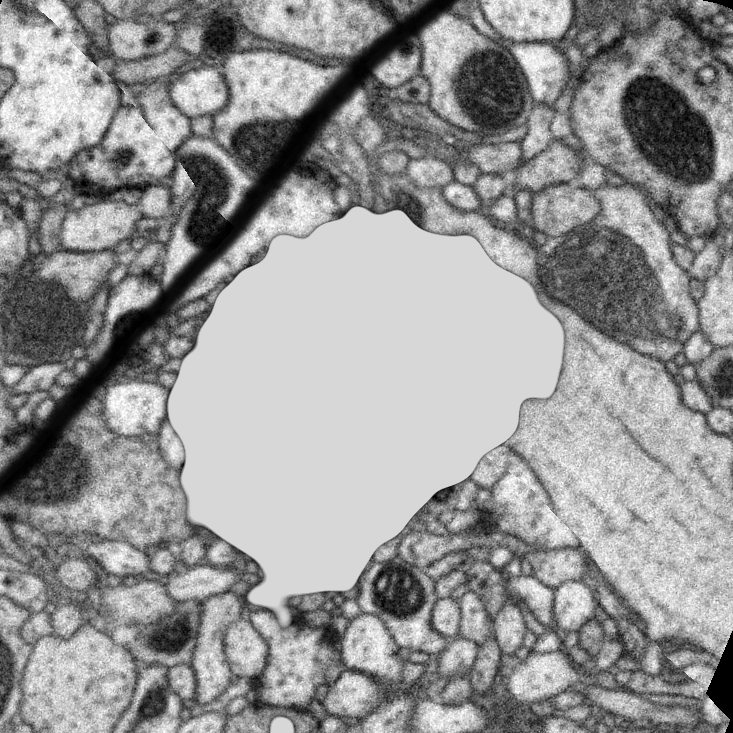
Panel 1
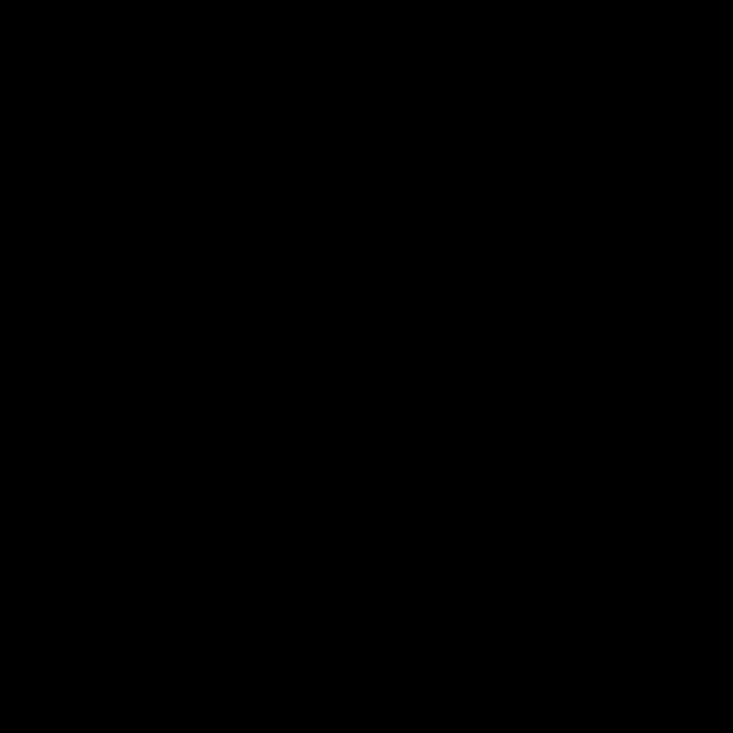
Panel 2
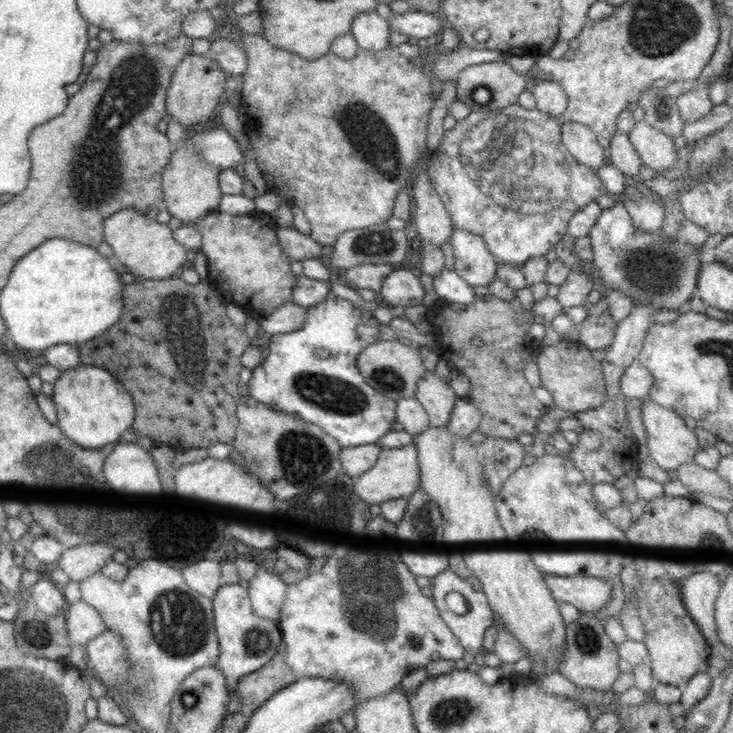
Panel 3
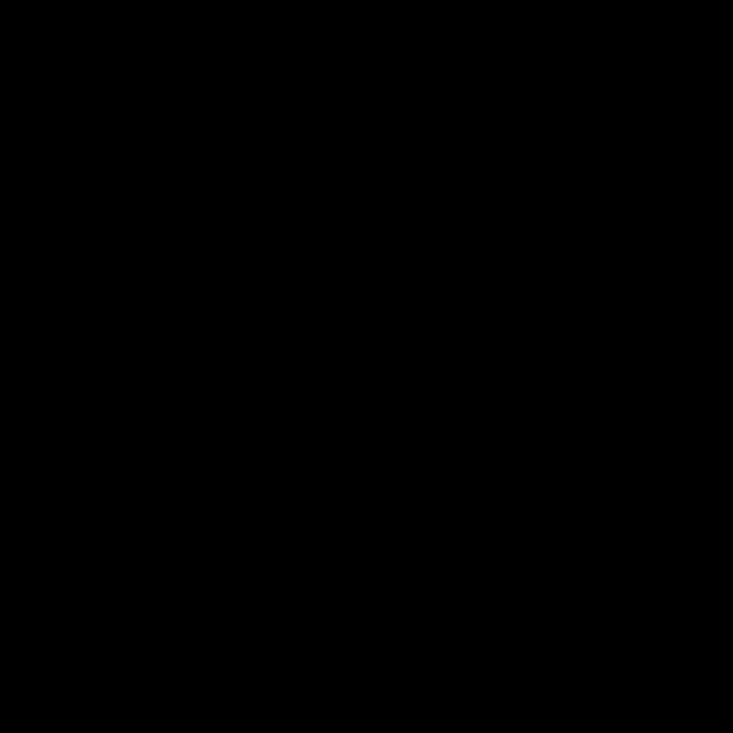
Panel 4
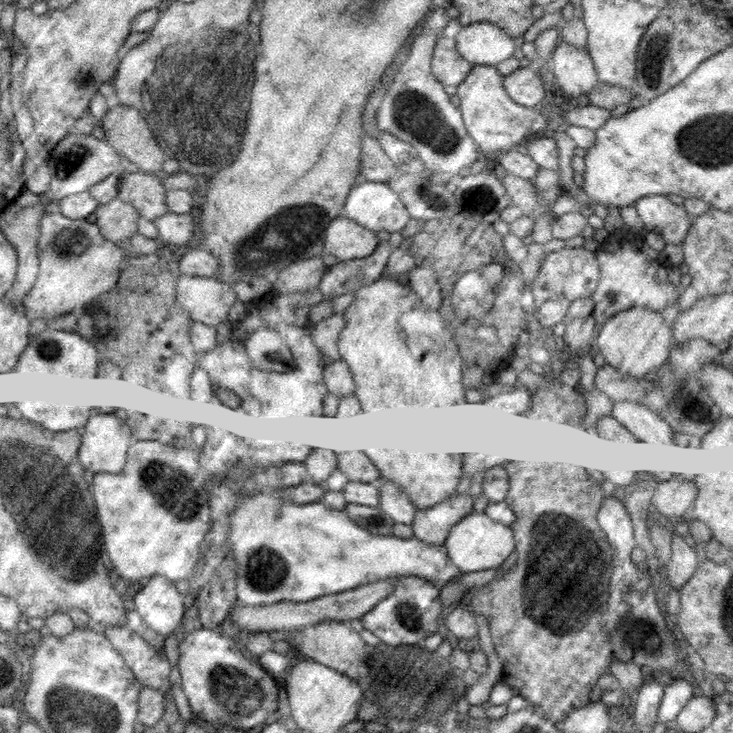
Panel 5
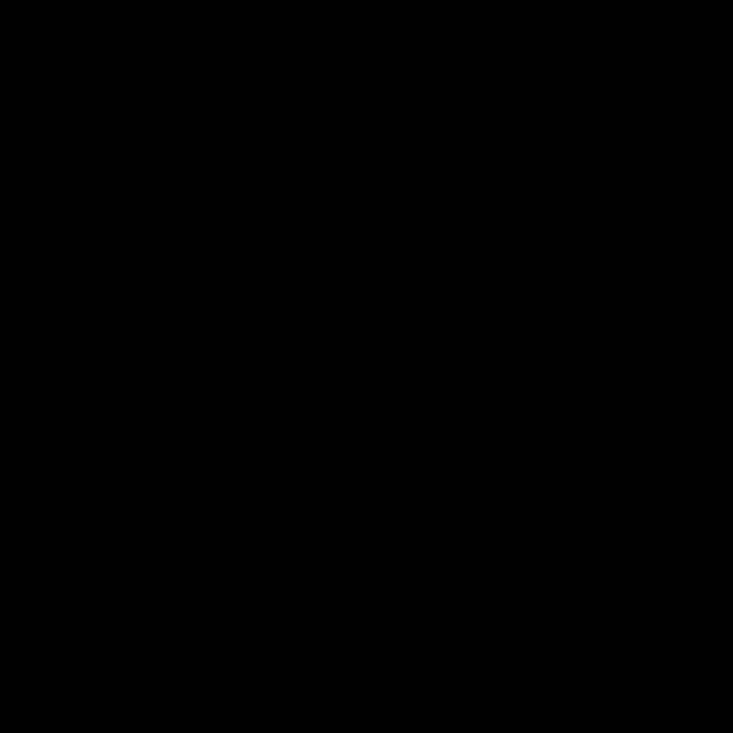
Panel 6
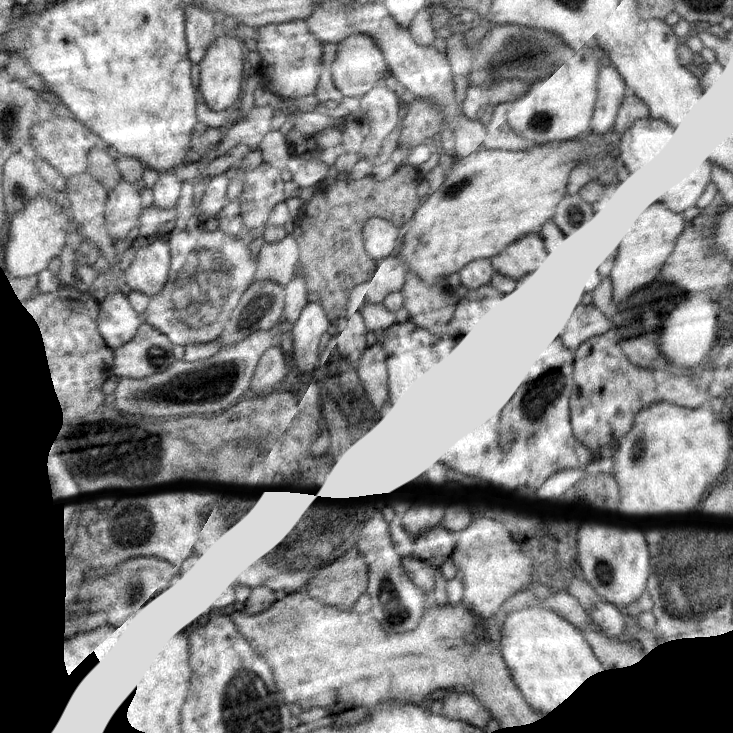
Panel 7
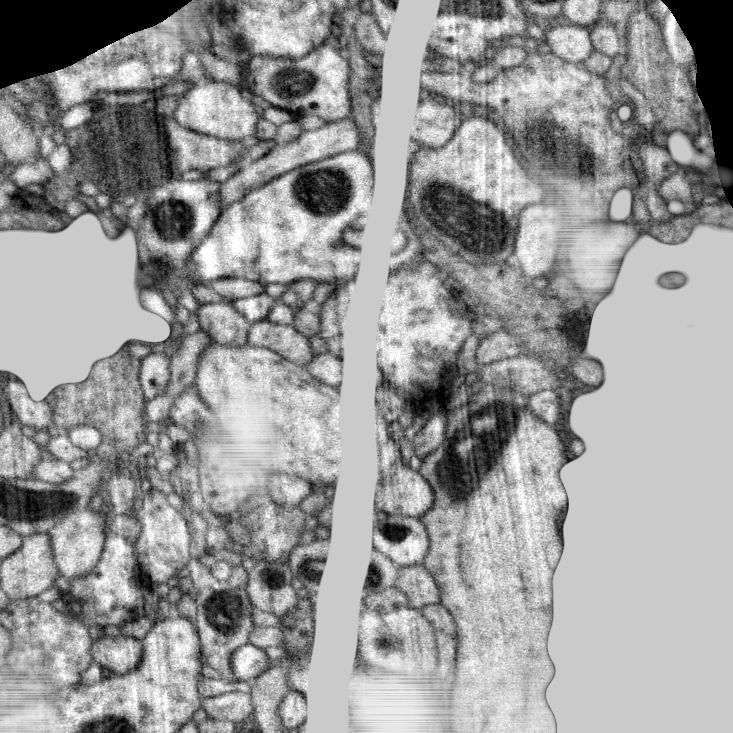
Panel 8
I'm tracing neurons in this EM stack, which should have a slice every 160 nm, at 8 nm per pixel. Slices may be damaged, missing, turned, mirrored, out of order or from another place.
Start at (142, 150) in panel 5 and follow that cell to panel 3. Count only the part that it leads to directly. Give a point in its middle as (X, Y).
(197, 82)

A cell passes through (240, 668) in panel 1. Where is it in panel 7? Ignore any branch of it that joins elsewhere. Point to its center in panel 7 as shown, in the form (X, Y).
(360, 63)

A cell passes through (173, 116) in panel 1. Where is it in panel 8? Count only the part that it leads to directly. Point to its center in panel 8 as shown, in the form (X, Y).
(332, 138)

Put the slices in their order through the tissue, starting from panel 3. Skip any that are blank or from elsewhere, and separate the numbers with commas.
3, 7, 5, 8, 1

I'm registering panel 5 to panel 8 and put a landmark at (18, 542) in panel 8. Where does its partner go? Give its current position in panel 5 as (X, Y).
(692, 357)

